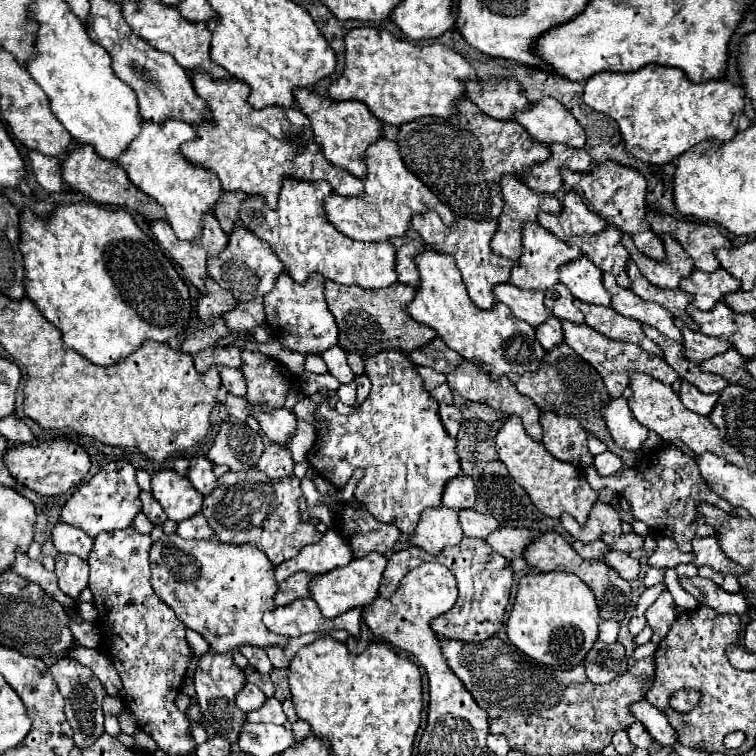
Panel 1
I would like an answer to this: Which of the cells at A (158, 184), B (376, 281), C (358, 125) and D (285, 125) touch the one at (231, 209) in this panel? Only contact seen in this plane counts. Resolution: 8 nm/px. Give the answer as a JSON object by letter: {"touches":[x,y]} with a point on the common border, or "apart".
{"A":{"touches":[218,202]},"B":{"touches":[239,209]},"C":"apart","D":{"touches":[236,192]}}

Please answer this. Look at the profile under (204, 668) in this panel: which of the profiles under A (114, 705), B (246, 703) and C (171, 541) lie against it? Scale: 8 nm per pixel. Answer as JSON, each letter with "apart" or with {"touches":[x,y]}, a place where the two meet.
{"A":"apart","B":{"touches":[236,698]},"C":{"touches":[220,653]}}

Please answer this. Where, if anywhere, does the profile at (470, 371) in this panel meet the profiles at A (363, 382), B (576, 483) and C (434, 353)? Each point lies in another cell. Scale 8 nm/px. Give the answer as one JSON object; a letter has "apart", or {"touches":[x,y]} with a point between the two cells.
{"A":"apart","B":{"touches":[524,428]},"C":{"touches":[456,368]}}

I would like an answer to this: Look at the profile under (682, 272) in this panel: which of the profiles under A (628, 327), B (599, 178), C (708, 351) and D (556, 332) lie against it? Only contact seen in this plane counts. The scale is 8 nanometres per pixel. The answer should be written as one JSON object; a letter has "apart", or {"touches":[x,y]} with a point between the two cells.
{"A":"apart","B":{"touches":[644,253]},"C":"apart","D":"apart"}

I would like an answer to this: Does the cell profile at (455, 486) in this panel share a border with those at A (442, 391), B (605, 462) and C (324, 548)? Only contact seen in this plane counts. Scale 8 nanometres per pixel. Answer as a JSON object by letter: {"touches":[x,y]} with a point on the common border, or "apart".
{"A":"apart","B":"apart","C":"apart"}

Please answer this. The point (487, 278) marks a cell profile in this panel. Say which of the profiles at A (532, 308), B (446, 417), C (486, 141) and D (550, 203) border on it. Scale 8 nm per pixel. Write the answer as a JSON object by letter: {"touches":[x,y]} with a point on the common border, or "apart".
{"A":{"touches":[494,287]},"B":"apart","C":{"touches":[477,220]},"D":{"touches":[493,251]}}

